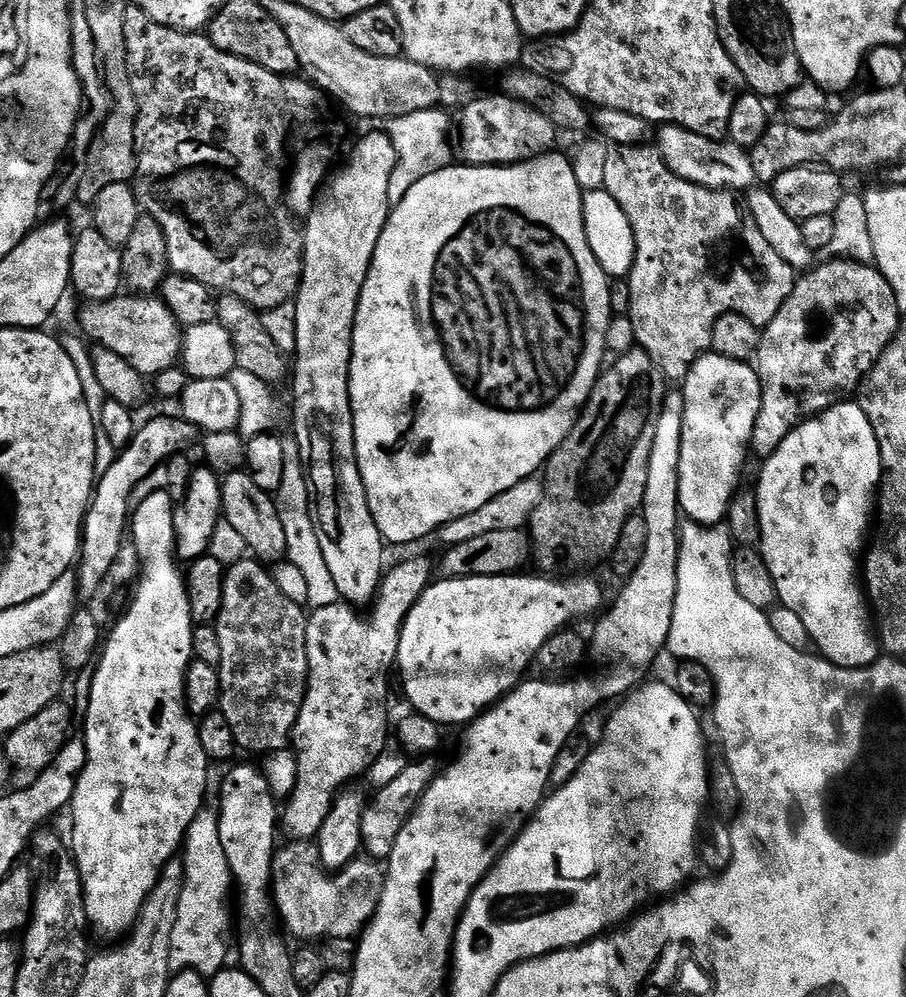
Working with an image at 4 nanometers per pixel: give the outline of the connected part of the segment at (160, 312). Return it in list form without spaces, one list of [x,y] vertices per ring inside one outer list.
[[[117,294],[108,300],[85,303],[80,312],[79,331],[93,345],[114,350],[118,358],[126,358],[126,362],[130,362],[130,366],[134,366],[141,376],[154,378],[157,373],[165,372],[177,363],[182,352],[182,326],[163,300],[144,294],[124,295]]]

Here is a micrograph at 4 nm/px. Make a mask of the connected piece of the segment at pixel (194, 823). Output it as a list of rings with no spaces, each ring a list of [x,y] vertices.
[[[201,810],[190,822],[188,832],[184,835],[182,845],[182,875],[180,893],[176,898],[176,921],[172,924],[172,933],[168,943],[168,962],[173,969],[191,970],[199,976],[211,978],[225,967],[224,955],[228,952],[228,944],[224,941],[224,931],[228,928],[228,916],[224,902],[228,898],[228,888],[233,887],[232,871],[226,862],[226,850],[222,850],[220,837],[220,818],[215,811]]]

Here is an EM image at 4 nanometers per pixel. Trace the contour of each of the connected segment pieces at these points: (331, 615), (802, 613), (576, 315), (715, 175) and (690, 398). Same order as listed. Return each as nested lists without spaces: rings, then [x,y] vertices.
[[[416,556],[413,560],[404,560],[401,564],[396,564],[392,569],[389,567],[383,573],[380,581],[380,586],[376,590],[375,597],[370,605],[368,617],[363,620],[360,616],[355,616],[353,609],[347,603],[337,602],[330,606],[322,606],[321,608],[313,608],[307,613],[306,623],[304,626],[304,638],[306,640],[306,662],[308,663],[308,689],[304,691],[304,701],[300,707],[300,713],[296,719],[296,724],[292,727],[292,738],[290,741],[291,751],[296,758],[297,778],[296,788],[291,794],[290,799],[287,801],[288,809],[283,809],[282,812],[282,828],[292,835],[291,839],[296,842],[308,842],[316,838],[319,834],[319,828],[327,815],[329,808],[332,805],[334,798],[345,787],[344,784],[347,780],[352,780],[355,776],[363,777],[371,767],[376,756],[379,755],[384,749],[384,739],[389,739],[390,736],[390,720],[388,724],[388,708],[384,703],[388,700],[388,671],[393,671],[396,662],[396,651],[398,650],[398,642],[400,641],[400,627],[404,624],[405,617],[408,616],[409,609],[412,604],[424,591],[427,590],[429,584],[434,580],[434,564],[427,560],[424,556]]]
[[[848,403],[836,404],[819,413],[818,418],[808,418],[797,424],[778,450],[763,461],[764,469],[754,491],[760,519],[758,551],[770,570],[770,578],[774,578],[779,603],[802,618],[802,626],[806,626],[815,651],[825,660],[843,668],[865,668],[878,659],[882,649],[870,619],[865,593],[858,583],[857,557],[870,532],[874,497],[884,471],[870,418],[866,418],[859,403]]]
[[[549,150],[541,155],[533,156],[531,160],[521,160],[518,164],[456,167],[449,166],[434,174],[421,175],[405,190],[404,197],[397,204],[395,201],[394,207],[389,211],[386,226],[378,238],[378,246],[374,250],[374,258],[368,267],[366,282],[360,291],[356,317],[352,323],[352,357],[348,362],[348,389],[352,399],[356,465],[364,483],[370,514],[378,526],[381,537],[389,545],[412,544],[415,540],[426,539],[427,536],[429,539],[436,529],[441,528],[446,522],[450,522],[454,518],[462,518],[462,514],[470,514],[474,510],[478,510],[478,506],[486,506],[486,502],[490,502],[490,498],[502,494],[502,490],[510,490],[510,486],[518,486],[520,480],[535,477],[547,465],[548,459],[559,448],[560,443],[572,433],[572,427],[577,422],[578,413],[588,403],[592,387],[600,378],[602,365],[605,363],[604,356],[606,357],[606,326],[613,318],[612,307],[610,306],[610,278],[604,273],[602,266],[598,266],[598,258],[594,258],[594,250],[590,250],[590,242],[586,242],[584,192],[578,186],[578,178],[574,178],[572,161],[567,155],[559,156],[556,150]]]
[[[676,124],[663,125],[659,132],[655,137],[655,147],[671,172],[678,174],[678,178],[703,188],[719,188],[737,194],[751,189],[757,183],[752,157],[738,145],[724,140],[702,138],[702,134],[694,134]]]
[[[705,354],[696,359],[690,374],[682,381],[682,391],[684,393],[684,425],[682,426],[682,458],[678,458],[678,498],[680,499],[680,511],[693,524],[716,526],[728,515],[728,507],[732,497],[738,491],[736,483],[740,480],[740,471],[744,468],[744,459],[749,459],[750,456],[752,435],[756,429],[756,419],[760,413],[760,403],[762,402],[760,376],[751,363],[743,360],[731,360],[725,356],[717,356],[715,354]]]

